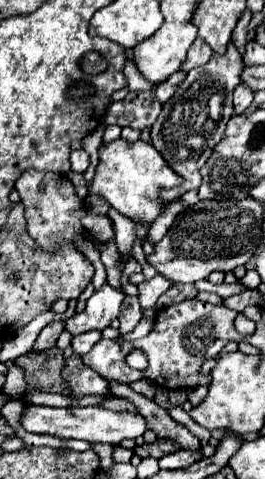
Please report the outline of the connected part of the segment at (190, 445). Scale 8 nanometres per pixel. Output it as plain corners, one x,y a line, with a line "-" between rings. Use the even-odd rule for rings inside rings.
108,381
110,393
130,401
140,415
144,415
148,419
148,423
152,423
152,431
162,437
162,439
172,439
176,443
180,443
184,449
200,449
200,441
198,437
194,437
184,425
176,423
166,409
162,409
158,403
154,403
152,399
136,393
130,389
130,385
124,385
120,381

